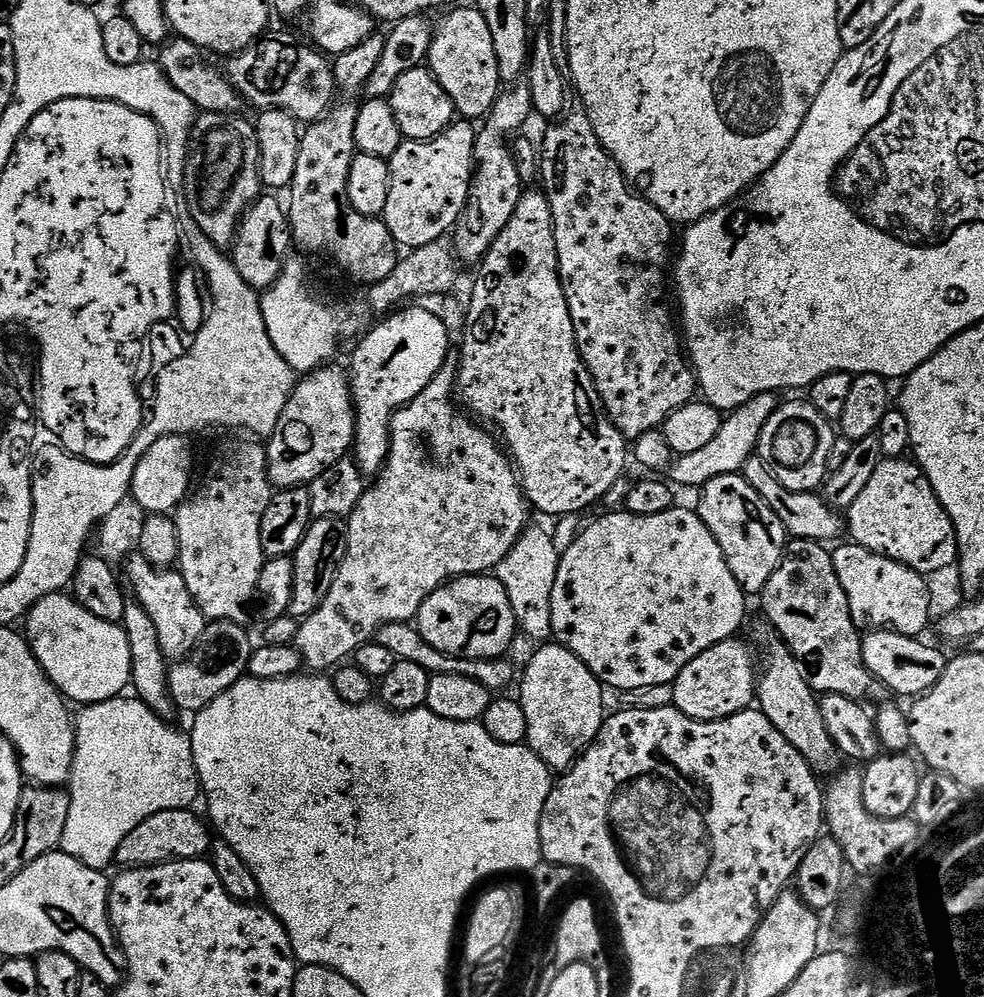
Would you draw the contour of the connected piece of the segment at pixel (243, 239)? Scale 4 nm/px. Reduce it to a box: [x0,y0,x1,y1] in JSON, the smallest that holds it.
[230,195,294,290]

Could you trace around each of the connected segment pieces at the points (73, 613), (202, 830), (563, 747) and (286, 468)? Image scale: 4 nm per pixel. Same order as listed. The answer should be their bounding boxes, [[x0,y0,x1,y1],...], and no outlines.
[[26,592,132,706],[115,808,214,869],[518,642,605,774],[266,366,356,489]]

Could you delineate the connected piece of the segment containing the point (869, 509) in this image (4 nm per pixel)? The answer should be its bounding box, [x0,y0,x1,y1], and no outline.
[846,458,957,574]

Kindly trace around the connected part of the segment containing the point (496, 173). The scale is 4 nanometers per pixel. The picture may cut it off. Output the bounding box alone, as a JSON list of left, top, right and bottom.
[454,86,533,265]

